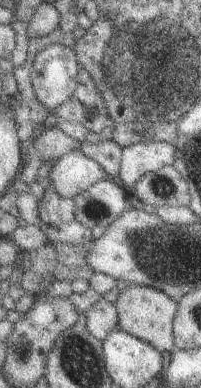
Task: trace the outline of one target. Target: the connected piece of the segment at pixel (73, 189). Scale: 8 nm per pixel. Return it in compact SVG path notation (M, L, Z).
M79 149L68 151L53 163L48 171L48 177L59 197L72 198L96 181L108 177L99 165L85 157Z

